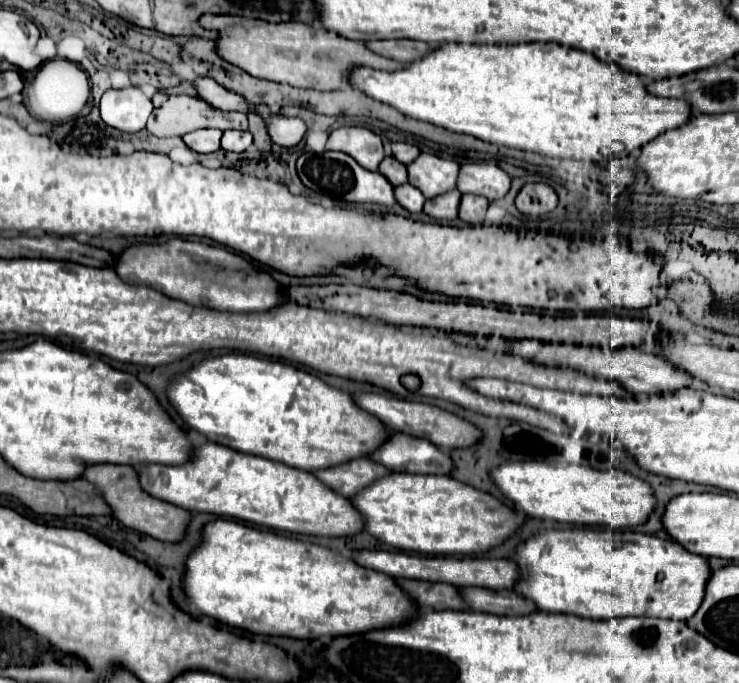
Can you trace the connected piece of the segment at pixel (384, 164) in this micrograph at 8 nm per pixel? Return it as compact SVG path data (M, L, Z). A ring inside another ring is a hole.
M391 155L385 157L385 159L381 161L381 165L379 165L379 173L385 175L387 181L389 181L391 185L395 185L395 187L407 183L407 167L405 167L403 163L399 163L397 159L393 159Z

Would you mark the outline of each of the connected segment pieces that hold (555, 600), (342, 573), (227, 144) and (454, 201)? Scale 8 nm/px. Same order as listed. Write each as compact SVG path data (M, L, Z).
M539 531L527 543L517 547L517 563L523 567L523 579L515 591L531 599L541 611L569 613L589 619L613 619L613 617L659 617L689 621L705 595L705 583L709 581L711 567L701 555L689 553L681 543L673 539L661 539L637 531Z
M217 519L213 523L205 525L201 547L195 549L187 557L187 563L185 563L185 591L187 591L187 597L195 609L199 609L201 613L205 613L217 621L223 621L229 627L245 629L245 631L255 633L255 635L293 637L293 639L317 639L323 635L333 635L333 637L355 635L361 631L375 631L377 627L393 627L393 623L405 623L405 615L411 615L411 611L413 611L413 603L409 603L409 595L405 595L405 591L401 591L401 587L397 587L397 581L393 581L393 577L381 575L379 571L369 571L367 567L357 567L357 563L353 563L351 557L339 555L327 547L305 543L305 541L291 539L291 537L283 537L283 535L263 531L263 529L255 529L255 527L243 525L237 521L229 521L229 519Z
M225 131L223 139L221 139L221 147L225 151L241 153L241 151L249 149L251 145L253 145L253 137L249 135L249 131Z
M457 189L447 191L445 195L437 195L437 199L427 199L423 213L433 217L433 219L457 219L457 209L459 209L461 193Z

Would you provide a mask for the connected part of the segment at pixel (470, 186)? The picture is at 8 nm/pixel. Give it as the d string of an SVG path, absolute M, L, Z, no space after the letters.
M467 163L461 165L457 177L457 189L461 193L483 195L489 201L501 199L511 187L511 177L495 163Z

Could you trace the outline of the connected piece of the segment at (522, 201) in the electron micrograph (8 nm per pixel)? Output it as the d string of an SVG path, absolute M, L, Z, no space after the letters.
M527 183L517 193L515 205L525 215L543 215L557 207L557 195L545 183Z

